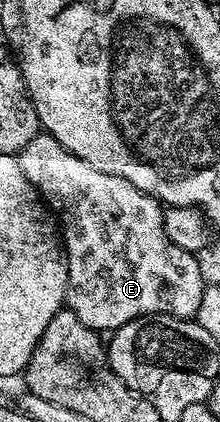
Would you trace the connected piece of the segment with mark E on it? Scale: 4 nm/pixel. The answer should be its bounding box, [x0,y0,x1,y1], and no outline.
[16,133,204,333]

